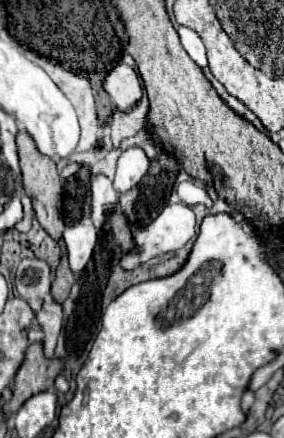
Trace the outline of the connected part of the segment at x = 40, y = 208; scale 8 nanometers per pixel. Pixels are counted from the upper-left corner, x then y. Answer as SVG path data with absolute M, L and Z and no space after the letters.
M18 131L16 135L16 145L18 145L18 155L20 155L20 169L22 169L22 181L24 181L24 191L32 199L36 217L40 225L46 229L46 233L52 239L62 239L64 231L64 221L60 217L60 201L62 201L62 183L56 171L56 163L42 155L34 143L34 139L26 131Z

